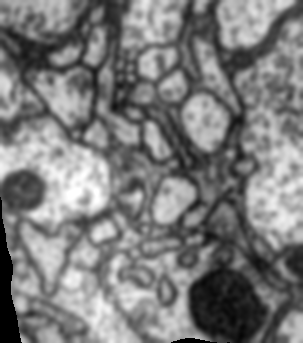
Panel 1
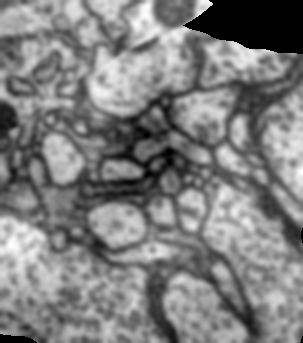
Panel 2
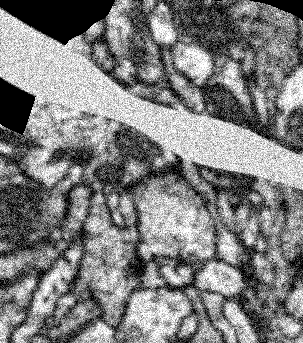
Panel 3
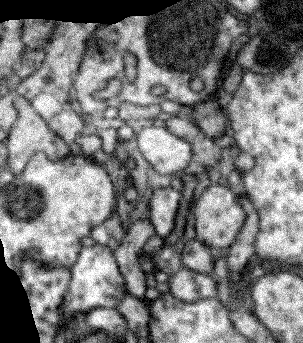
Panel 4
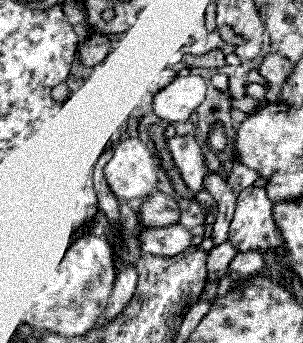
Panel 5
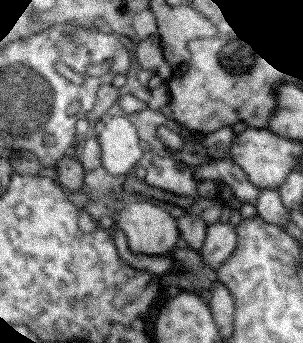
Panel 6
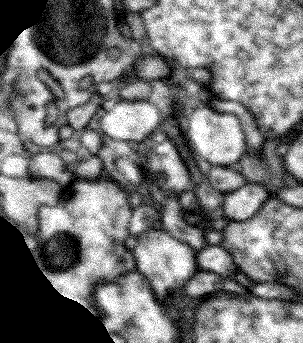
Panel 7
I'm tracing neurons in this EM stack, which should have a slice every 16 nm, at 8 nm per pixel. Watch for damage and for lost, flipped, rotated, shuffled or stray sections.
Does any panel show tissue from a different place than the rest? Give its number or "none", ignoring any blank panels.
3

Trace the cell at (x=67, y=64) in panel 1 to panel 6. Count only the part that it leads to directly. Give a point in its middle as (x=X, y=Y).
(x=292, y=193)

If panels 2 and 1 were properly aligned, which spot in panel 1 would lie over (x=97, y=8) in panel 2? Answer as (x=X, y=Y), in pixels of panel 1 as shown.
(x=61, y=258)

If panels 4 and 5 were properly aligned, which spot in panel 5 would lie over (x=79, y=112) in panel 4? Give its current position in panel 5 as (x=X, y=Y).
(x=262, y=56)

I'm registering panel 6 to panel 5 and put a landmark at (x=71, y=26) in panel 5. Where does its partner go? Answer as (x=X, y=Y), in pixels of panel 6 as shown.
(x=36, y=176)

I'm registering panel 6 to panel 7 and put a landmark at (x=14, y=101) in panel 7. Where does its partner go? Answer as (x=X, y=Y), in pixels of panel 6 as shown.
(x=80, y=35)

